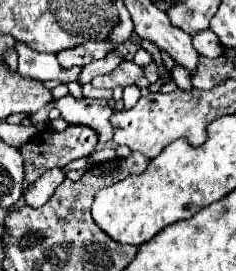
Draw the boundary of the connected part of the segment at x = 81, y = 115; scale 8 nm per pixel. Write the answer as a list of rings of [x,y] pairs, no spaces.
[[[65,95],[61,99],[53,99],[51,105],[61,111],[61,117],[69,125],[89,125],[99,133],[99,141],[105,143],[113,137],[111,129],[111,115],[105,99],[75,99],[71,95]]]

